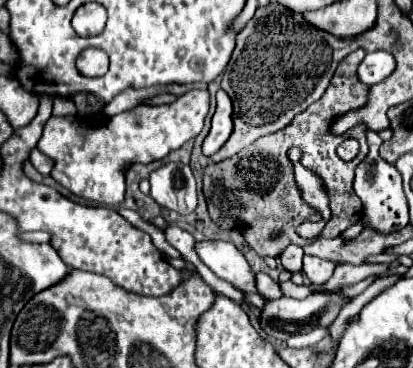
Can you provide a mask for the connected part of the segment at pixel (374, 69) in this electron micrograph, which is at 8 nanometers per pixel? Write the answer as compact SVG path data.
M386 51L368 53L358 67L358 79L364 85L376 85L382 79L386 79L394 71L394 67L396 67L396 63L390 53L386 53Z

